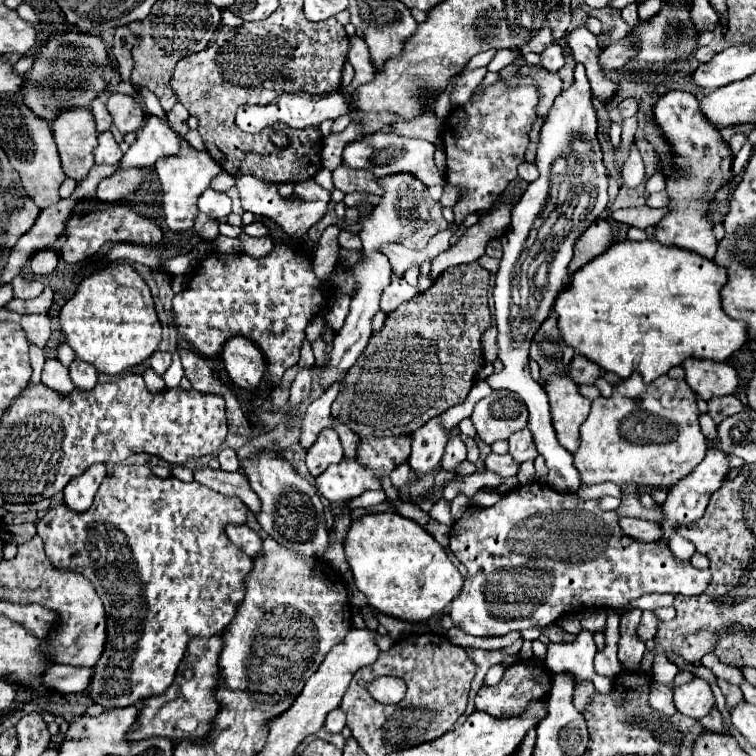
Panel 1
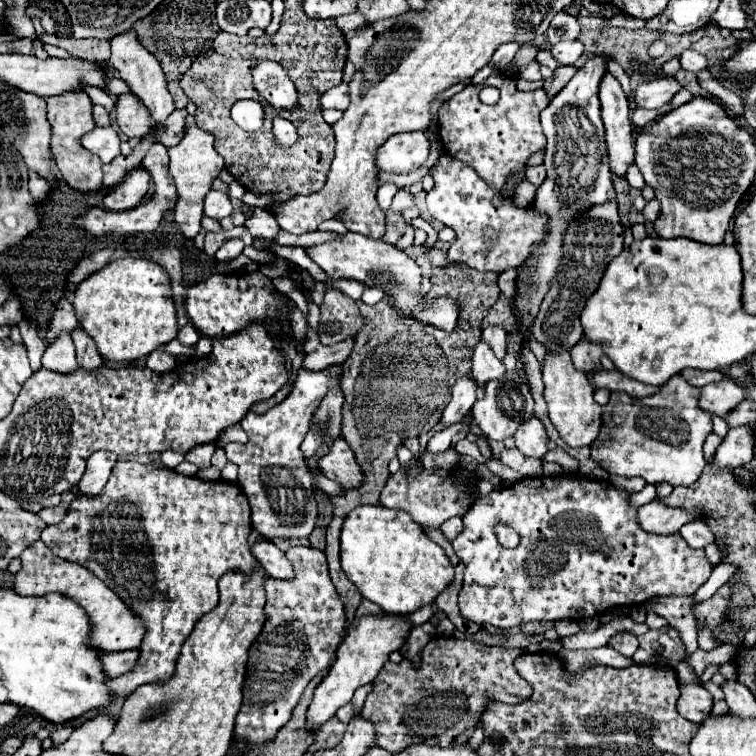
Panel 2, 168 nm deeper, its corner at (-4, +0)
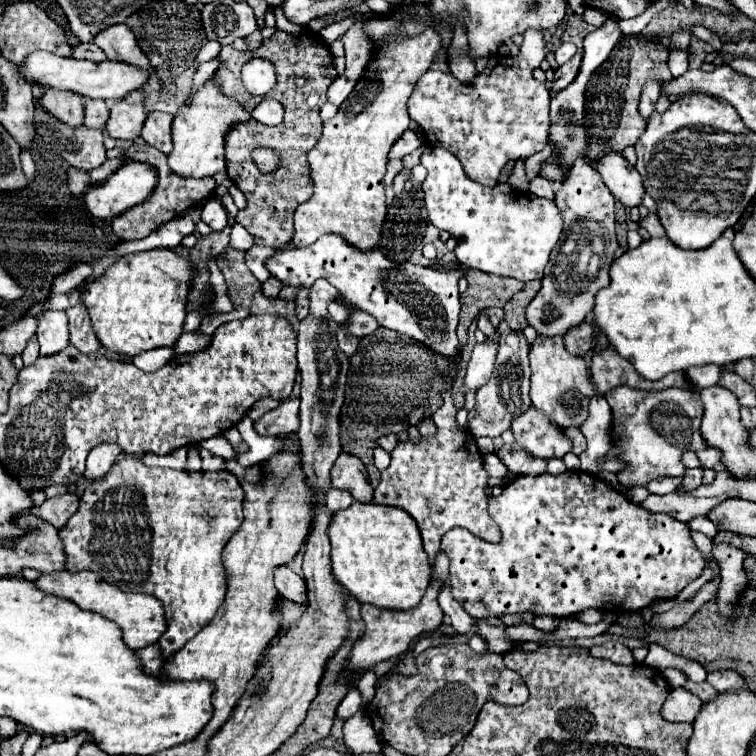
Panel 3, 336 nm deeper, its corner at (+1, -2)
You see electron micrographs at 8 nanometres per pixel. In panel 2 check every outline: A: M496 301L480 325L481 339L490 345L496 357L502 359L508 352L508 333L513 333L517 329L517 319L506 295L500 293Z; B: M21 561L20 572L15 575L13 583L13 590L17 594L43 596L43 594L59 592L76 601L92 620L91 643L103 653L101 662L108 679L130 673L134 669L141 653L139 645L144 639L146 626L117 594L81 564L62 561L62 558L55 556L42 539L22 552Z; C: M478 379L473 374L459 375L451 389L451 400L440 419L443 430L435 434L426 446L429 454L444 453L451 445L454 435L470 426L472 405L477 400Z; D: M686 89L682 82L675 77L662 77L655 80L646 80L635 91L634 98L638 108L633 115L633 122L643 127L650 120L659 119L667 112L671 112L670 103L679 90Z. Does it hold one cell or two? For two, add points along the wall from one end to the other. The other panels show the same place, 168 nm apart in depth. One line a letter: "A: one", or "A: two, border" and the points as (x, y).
A: two, border (481, 330), (486, 325), (497, 323), (508, 332)
B: two, border (138, 648), (121, 649), (103, 655)
C: two, border (470, 409), (457, 423), (453, 423), (443, 429)
D: two, border (669, 103), (652, 108), (638, 107)

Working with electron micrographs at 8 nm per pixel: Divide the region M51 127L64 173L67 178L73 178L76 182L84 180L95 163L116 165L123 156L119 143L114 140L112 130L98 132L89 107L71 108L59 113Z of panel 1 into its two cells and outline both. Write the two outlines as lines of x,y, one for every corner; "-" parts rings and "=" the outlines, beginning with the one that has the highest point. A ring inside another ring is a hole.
89,107
59,113
51,127
66,177
84,180
95,165
93,152
99,133
=
112,130
98,133
98,146
94,150
94,158
96,164
116,165
123,156
119,143
114,140

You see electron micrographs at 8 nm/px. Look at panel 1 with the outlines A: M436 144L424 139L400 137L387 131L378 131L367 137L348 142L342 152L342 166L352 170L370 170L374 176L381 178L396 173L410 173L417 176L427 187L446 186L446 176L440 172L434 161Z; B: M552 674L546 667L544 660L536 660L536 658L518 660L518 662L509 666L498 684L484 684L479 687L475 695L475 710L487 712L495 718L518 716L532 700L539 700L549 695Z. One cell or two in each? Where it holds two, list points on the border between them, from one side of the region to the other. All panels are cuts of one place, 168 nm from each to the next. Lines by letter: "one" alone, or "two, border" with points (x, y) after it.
A: one
B: one

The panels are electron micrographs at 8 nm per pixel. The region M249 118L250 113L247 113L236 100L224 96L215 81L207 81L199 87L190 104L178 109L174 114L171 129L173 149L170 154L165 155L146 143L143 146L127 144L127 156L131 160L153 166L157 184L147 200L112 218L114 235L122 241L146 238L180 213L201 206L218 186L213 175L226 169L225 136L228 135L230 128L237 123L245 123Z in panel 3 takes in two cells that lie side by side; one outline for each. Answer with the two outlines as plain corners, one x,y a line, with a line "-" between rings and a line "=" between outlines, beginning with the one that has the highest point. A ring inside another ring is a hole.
207,81
199,87
188,106
183,106
174,114
171,137
173,149
167,155
171,171
181,178
205,178
226,169
224,139
229,129
237,123
245,123
250,118
236,100
224,96
215,83
=
131,143
127,144
127,156
131,160
149,163
153,166
157,175
157,184
147,200
122,212
120,216
112,218
113,233
115,236
118,236
118,239
122,239
122,241
135,241
146,238
151,232
157,230
165,222
180,215
180,213
184,213
196,206
201,206
214,193
218,186
213,177
194,179
176,176
171,171
171,168
169,168
167,155
146,143
143,146
134,146

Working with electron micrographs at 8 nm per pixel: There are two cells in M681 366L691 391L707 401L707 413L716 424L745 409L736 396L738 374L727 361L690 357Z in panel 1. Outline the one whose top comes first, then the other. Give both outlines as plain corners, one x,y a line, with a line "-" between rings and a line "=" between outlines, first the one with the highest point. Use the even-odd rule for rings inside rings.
690,357
681,366
691,391
705,401
714,396
735,395
738,391
738,374
727,361
=
736,394
714,396
707,401
708,405
708,415
714,419
716,424
720,424
722,420
728,418
728,416
733,416
734,414
739,414
745,409
745,406
737,398

